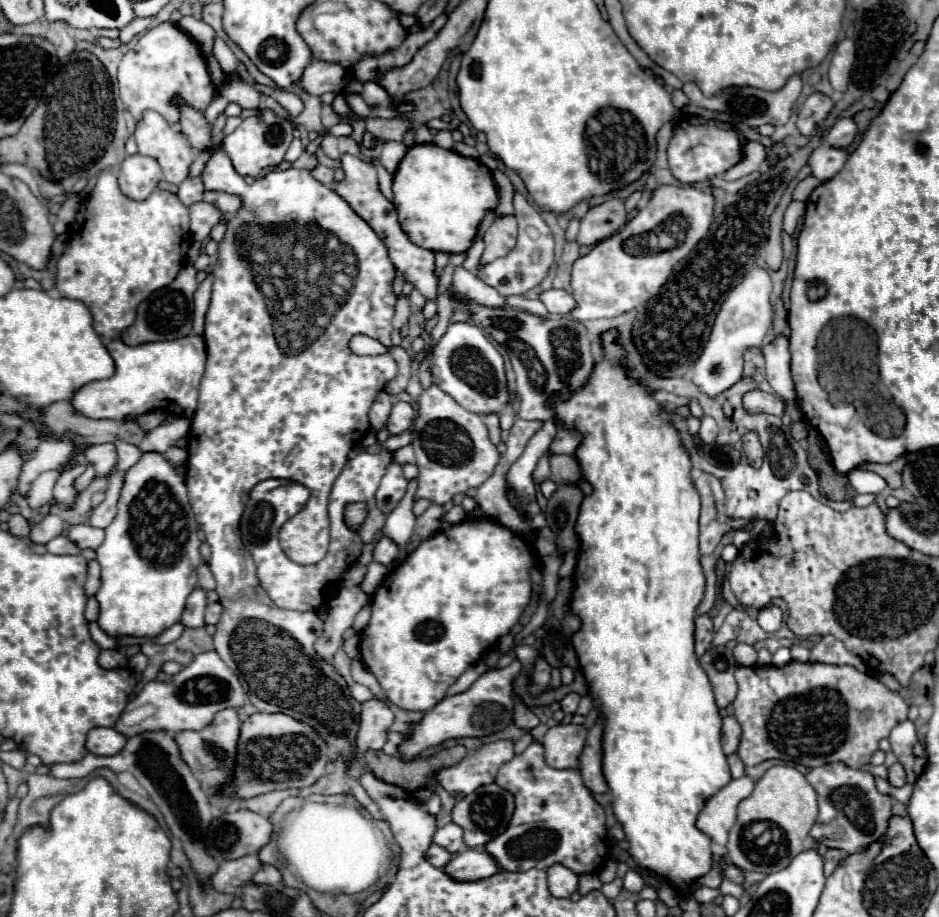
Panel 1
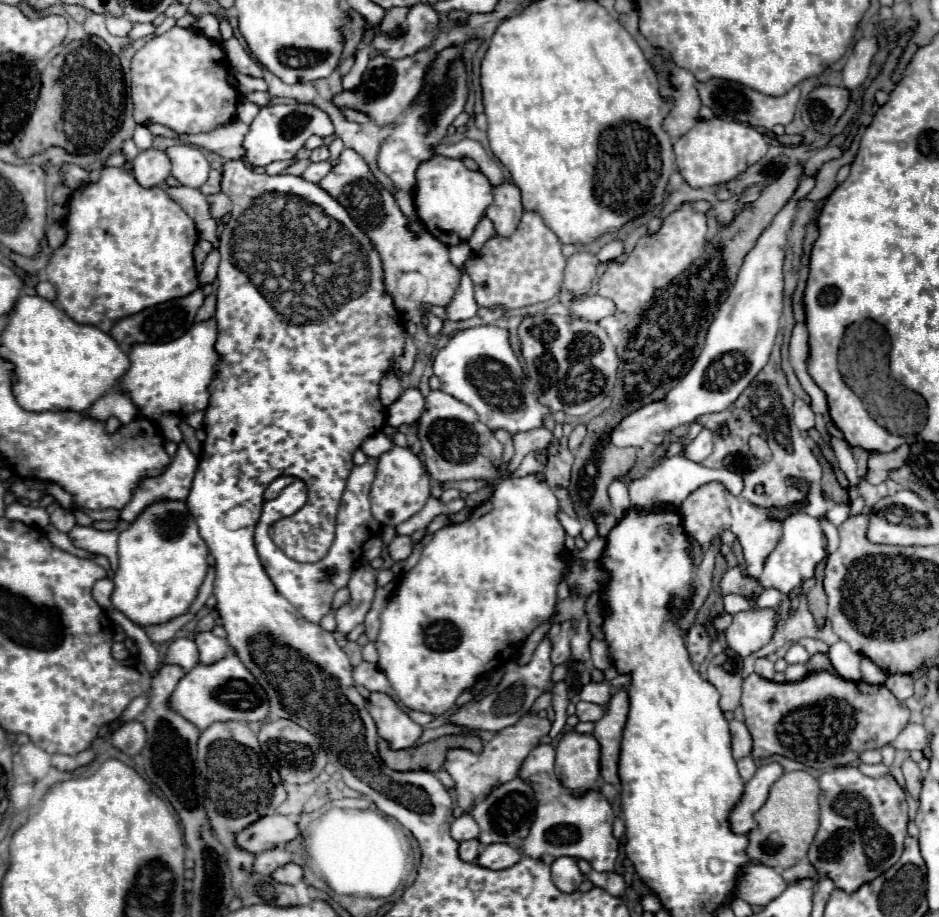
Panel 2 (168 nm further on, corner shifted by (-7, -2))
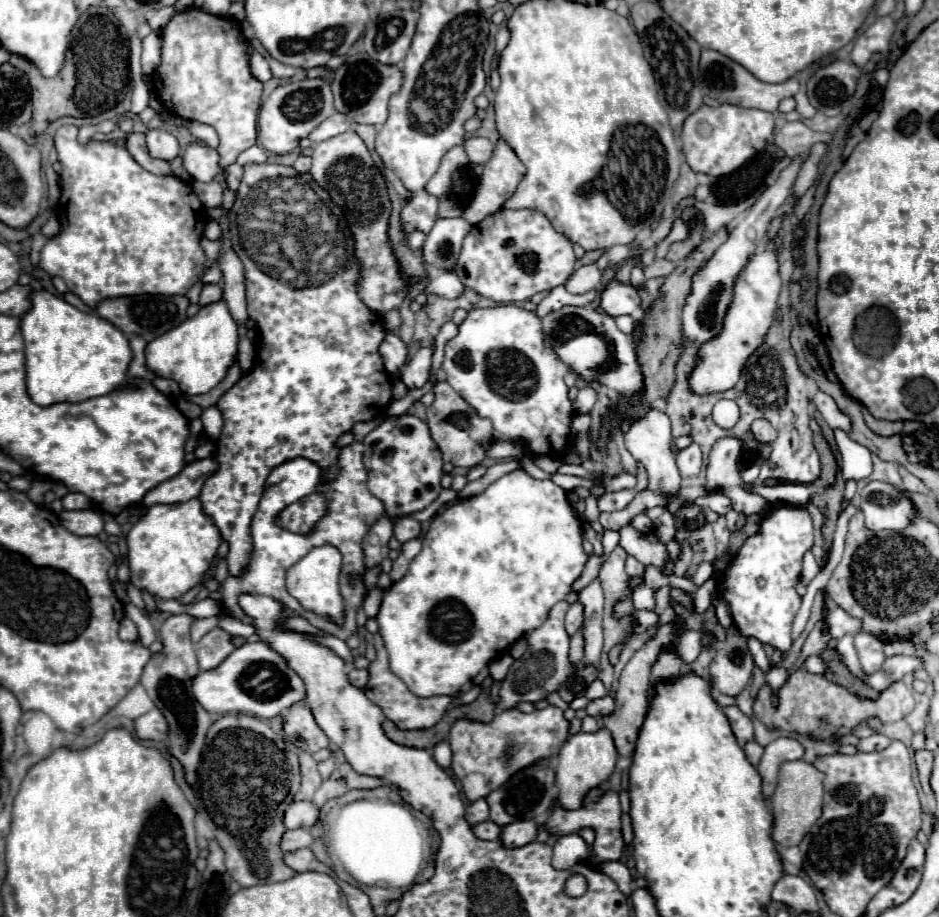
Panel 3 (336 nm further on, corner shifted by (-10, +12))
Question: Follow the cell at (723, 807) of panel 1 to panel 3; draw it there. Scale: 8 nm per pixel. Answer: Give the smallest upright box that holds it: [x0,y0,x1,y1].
[757,738,805,800]

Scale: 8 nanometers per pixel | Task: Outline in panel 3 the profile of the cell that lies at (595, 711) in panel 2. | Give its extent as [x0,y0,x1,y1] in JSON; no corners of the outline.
[587,696,615,720]

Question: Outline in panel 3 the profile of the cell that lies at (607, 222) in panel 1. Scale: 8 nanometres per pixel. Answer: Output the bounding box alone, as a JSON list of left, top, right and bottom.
[565,264,601,294]

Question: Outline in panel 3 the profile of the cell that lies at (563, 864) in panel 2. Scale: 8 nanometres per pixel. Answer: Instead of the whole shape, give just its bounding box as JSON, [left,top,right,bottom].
[553,834,589,870]

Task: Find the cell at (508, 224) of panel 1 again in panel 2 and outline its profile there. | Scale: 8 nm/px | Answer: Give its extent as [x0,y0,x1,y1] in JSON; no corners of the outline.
[486,180,524,236]

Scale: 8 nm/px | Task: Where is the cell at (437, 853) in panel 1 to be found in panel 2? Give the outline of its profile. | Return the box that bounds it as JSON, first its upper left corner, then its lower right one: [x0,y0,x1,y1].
[458,840,480,862]

